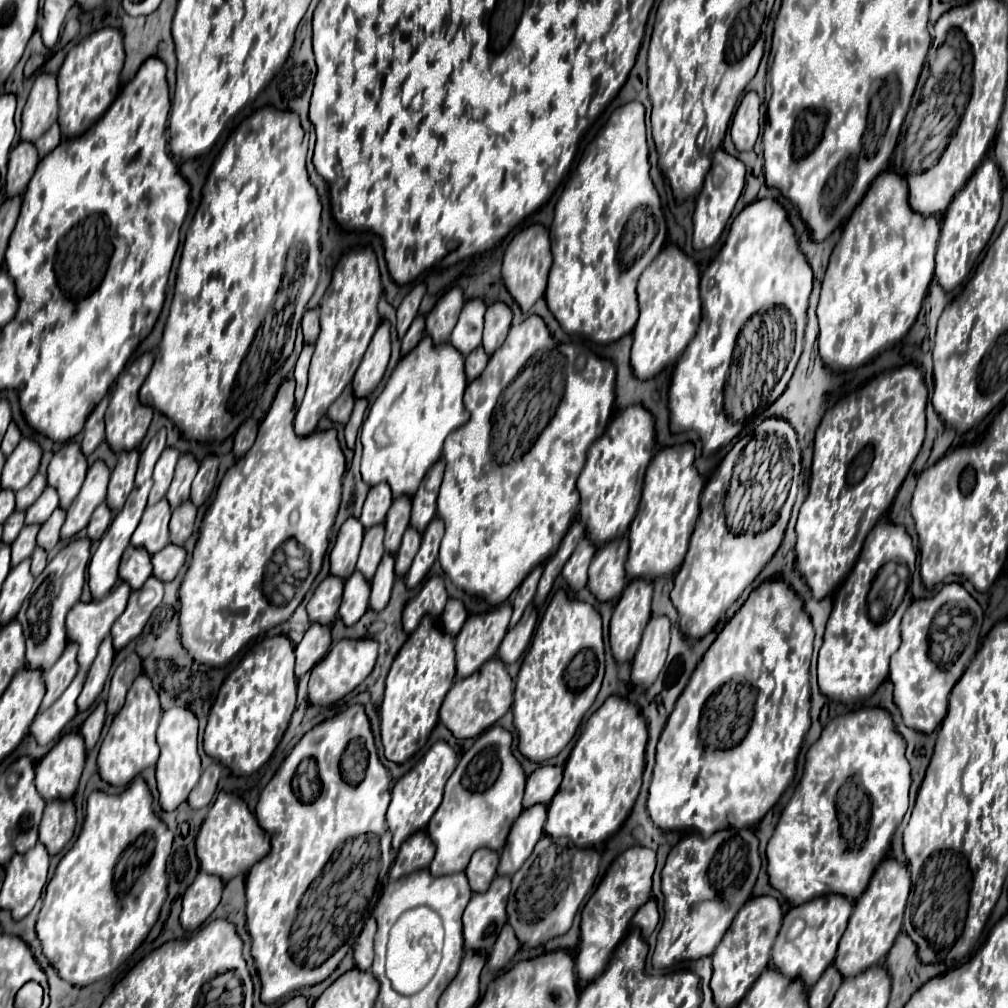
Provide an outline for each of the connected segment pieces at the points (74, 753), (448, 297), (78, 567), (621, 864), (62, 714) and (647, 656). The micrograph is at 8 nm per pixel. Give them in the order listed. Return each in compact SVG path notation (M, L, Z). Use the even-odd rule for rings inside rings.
M66 733L36 763L36 789L46 799L70 799L76 793L86 761L80 733Z
M452 287L448 293L444 293L434 309L426 315L426 333L434 339L434 343L448 341L456 321L458 313L464 305L464 293L460 287Z
M70 539L70 543L56 553L52 561L48 561L46 569L36 577L30 597L22 603L16 619L20 621L26 633L26 661L32 669L50 669L54 661L62 655L62 649L68 643L66 635L66 615L72 605L80 599L84 587L84 571L90 561L90 539Z
M640 845L630 847L628 851L624 851L620 857L612 861L608 873L604 875L604 879L600 881L600 885L584 905L582 923L580 923L580 929L582 929L580 947L576 951L576 973L582 983L594 981L594 977L602 973L612 951L622 941L634 913L650 899L654 867L656 867L654 849L640 847Z
M78 671L74 681L60 695L60 699L56 699L46 711L36 715L36 719L30 725L30 731L32 731L32 735L36 735L36 741L40 745L46 745L46 743L58 739L64 725L78 713L76 699L84 687L84 681L86 681L86 673Z
M650 617L640 647L632 659L632 683L652 685L666 661L670 643L670 619Z

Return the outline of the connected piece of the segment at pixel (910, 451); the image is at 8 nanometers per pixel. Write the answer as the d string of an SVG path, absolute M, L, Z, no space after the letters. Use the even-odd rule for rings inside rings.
M908 363L898 369L884 371L870 379L862 389L854 391L846 405L828 409L816 429L814 459L810 475L810 493L800 507L796 523L796 563L816 599L826 597L834 587L848 577L854 567L868 531L876 525L882 513L892 505L912 461L916 459L926 427L928 389L916 365Z

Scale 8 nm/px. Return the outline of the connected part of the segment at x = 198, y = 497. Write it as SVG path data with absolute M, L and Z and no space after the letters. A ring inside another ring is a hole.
M208 455L204 457L204 461L200 463L200 469L194 477L194 483L192 483L192 503L196 507L200 507L208 495L212 493L214 485L216 485L216 469L218 469L218 457L216 455Z

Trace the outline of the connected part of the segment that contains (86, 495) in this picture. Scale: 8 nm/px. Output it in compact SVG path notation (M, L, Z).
M98 459L88 469L86 481L84 481L78 497L72 501L72 505L70 505L68 513L66 513L66 521L62 525L62 539L74 537L80 529L84 529L88 525L90 513L106 497L108 477L110 477L110 469L106 467L106 463L102 459Z

